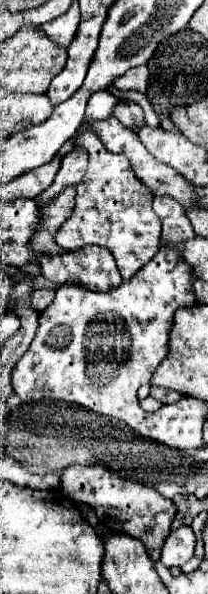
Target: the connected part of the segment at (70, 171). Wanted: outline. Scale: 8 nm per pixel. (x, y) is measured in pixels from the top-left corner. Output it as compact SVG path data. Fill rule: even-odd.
M75 148L73 152L69 152L63 158L61 170L57 172L53 184L39 196L39 200L47 202L47 200L55 198L65 186L79 184L79 180L85 176L85 170L87 170L87 152L79 152L79 148Z

